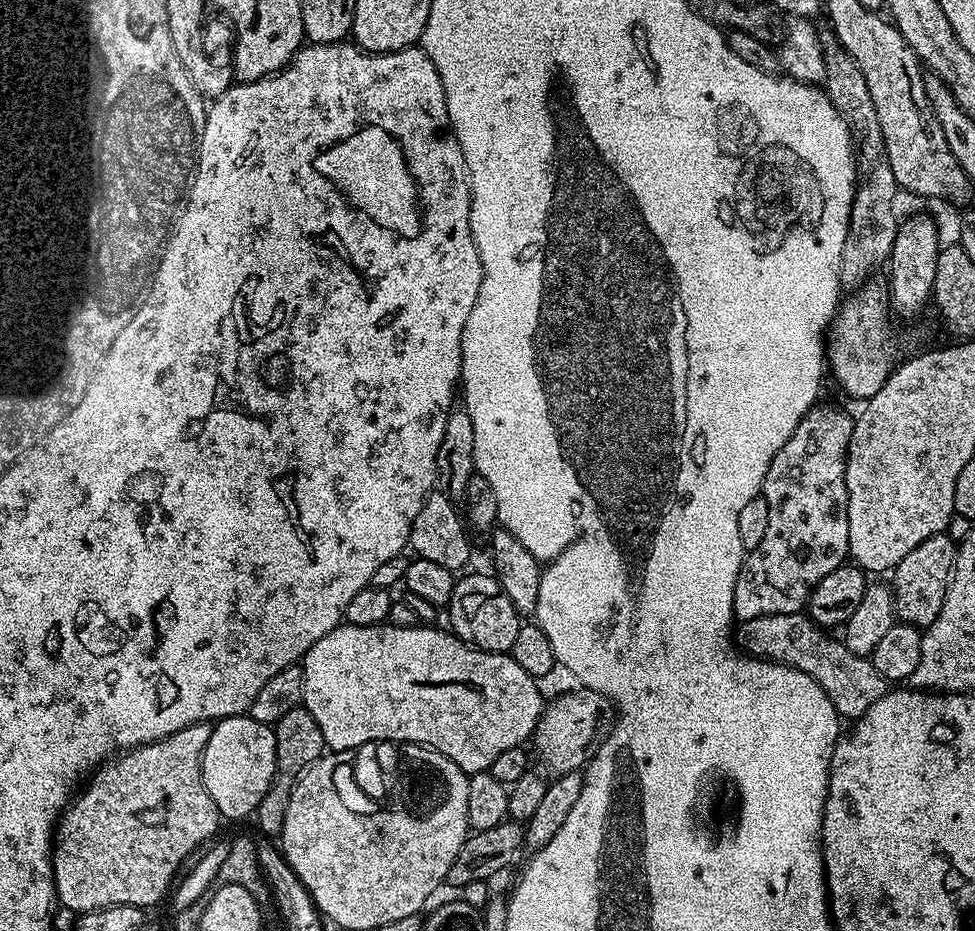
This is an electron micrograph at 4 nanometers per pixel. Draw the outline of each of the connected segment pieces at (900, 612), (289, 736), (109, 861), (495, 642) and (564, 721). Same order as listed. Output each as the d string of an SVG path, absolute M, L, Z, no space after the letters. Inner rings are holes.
M943 532L926 538L926 542L910 550L910 554L906 554L902 562L898 562L898 566L890 576L897 621L912 624L921 630L931 629L948 592L948 583L956 564L956 549L955 541Z
M298 707L289 710L279 722L274 725L276 734L276 773L272 779L270 790L266 790L266 798L258 802L254 813L254 821L268 838L279 837L286 822L286 806L290 806L292 790L297 780L304 775L306 769L325 755L326 745L322 738L322 730L318 730L318 722L314 722L314 714L305 708Z
M208 722L191 724L161 740L127 749L99 765L87 777L84 793L80 797L77 795L59 813L54 829L52 877L59 907L69 908L73 914L110 906L149 910L164 895L169 895L180 863L199 844L207 845L216 827L222 824L221 814L214 806L214 798L206 794L200 773L200 759L206 750L206 742L210 742L212 730L213 725Z
M487 571L471 572L464 574L469 576L461 575L457 579L454 594L450 594L450 602L446 605L448 620L452 623L451 631L459 640L465 640L474 648L481 648L483 652L511 653L514 638L518 638L522 617L514 610L514 602L506 598L495 575Z
M577 687L577 692L564 692L547 701L540 715L540 724L534 733L534 745L540 760L556 776L567 772L580 772L596 755L597 748L604 743L614 723L614 705L601 692Z

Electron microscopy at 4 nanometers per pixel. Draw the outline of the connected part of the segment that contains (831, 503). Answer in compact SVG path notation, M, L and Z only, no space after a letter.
M813 406L802 422L790 434L786 446L778 450L766 478L762 495L770 510L770 523L766 525L766 538L744 557L738 582L734 586L733 617L743 622L770 614L790 614L801 611L807 605L808 596L826 574L830 574L849 559L850 522L848 521L848 491L846 490L846 462L852 437L853 417L840 408Z

